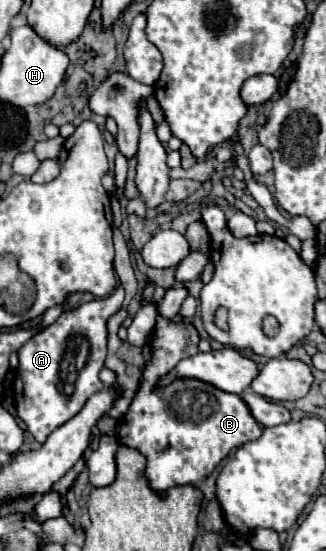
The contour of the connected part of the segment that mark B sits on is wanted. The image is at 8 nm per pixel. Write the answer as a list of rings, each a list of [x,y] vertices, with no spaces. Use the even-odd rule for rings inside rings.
[[[157,314],[149,346],[151,356],[143,370],[143,382],[127,414],[121,418],[119,440],[147,458],[145,476],[151,488],[161,492],[171,486],[205,480],[231,450],[245,442],[259,440],[263,426],[251,416],[251,408],[243,404],[241,396],[223,392],[213,384],[203,384],[203,380],[173,380],[159,388],[159,380],[167,376],[183,356],[193,356],[199,350],[199,332],[191,322],[163,320],[163,316]],[[165,446],[169,446],[169,450],[165,450]]]

